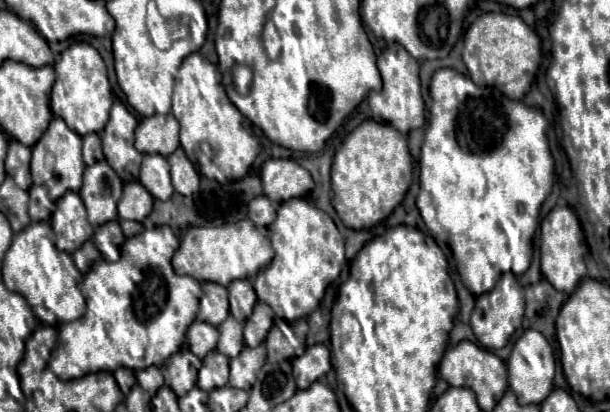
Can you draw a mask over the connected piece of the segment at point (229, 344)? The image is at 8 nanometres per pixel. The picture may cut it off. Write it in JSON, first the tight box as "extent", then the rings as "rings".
{"extent":[218,315,244,357],"rings":[[[232,315],[218,327],[220,331],[220,341],[218,341],[218,351],[224,353],[226,357],[236,357],[242,347],[244,347],[244,339],[242,339],[242,323],[238,323]]]}

